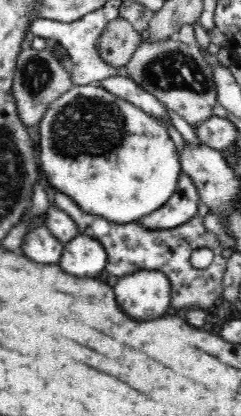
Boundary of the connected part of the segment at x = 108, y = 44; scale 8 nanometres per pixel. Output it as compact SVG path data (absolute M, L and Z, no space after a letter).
M124 18L110 20L98 41L100 58L108 65L122 69L140 45L140 34Z

